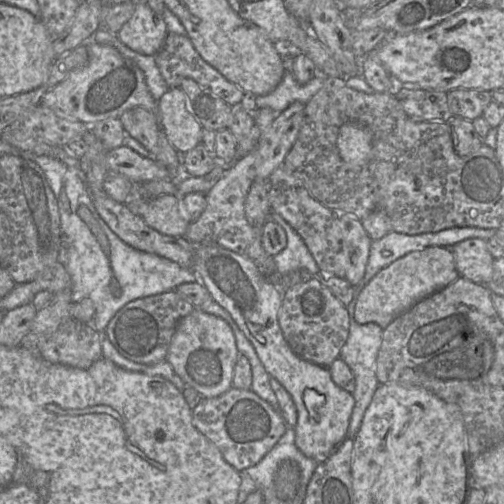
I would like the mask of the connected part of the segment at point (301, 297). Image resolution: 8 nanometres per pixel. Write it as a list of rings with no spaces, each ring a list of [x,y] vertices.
[[[306,277],[282,291],[278,322],[286,342],[299,358],[329,368],[335,359],[340,358],[340,351],[349,335],[350,317],[347,307],[318,277]]]

